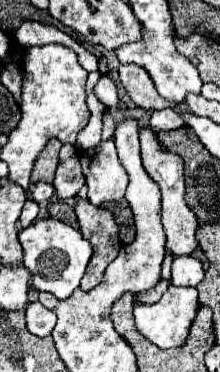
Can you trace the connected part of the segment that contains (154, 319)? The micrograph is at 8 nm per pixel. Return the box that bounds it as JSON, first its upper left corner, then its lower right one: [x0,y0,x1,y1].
[134,286,200,348]

